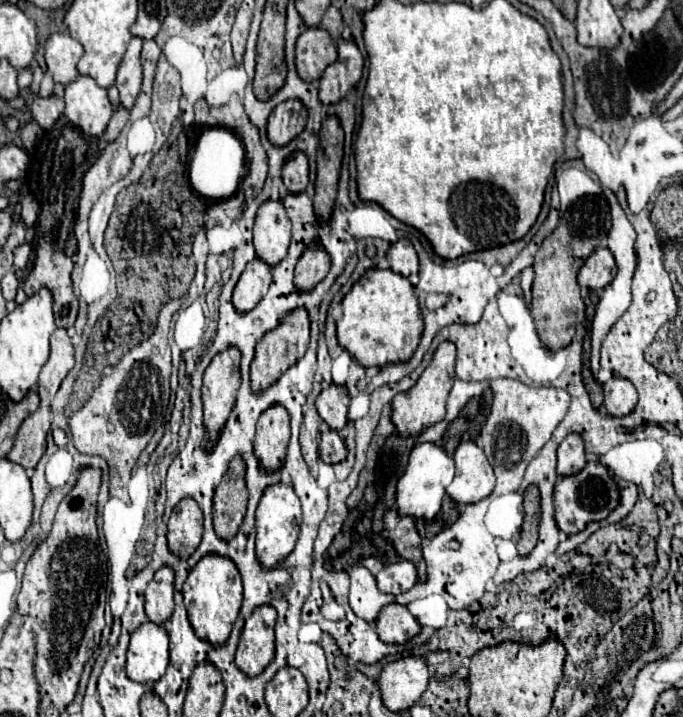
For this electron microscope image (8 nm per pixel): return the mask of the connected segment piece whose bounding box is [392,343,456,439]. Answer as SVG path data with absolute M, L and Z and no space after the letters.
M442 343L436 349L434 359L426 367L426 371L420 375L416 387L412 387L412 391L406 391L406 393L400 393L394 397L392 423L400 437L404 437L404 439L418 437L424 429L428 429L430 425L434 425L446 417L446 399L448 399L448 393L450 393L452 381L454 381L454 357L456 357L454 343Z

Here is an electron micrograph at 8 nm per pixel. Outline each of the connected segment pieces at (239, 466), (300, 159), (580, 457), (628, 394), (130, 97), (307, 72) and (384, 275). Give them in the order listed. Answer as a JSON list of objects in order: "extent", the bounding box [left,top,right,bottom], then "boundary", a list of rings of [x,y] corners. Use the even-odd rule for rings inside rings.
[{"extent":[214,455,248,539],"boundary":[[[236,455],[230,461],[222,483],[214,493],[214,531],[222,539],[232,539],[238,533],[238,527],[246,513],[248,489],[246,489],[246,463],[242,455]]]},{"extent":[282,151,308,193],"boundary":[[[294,151],[282,169],[282,181],[290,193],[300,193],[308,185],[308,157],[302,151]]]},{"extent":[558,435,586,475],"boundary":[[[568,435],[558,447],[558,475],[574,475],[586,465],[584,457],[584,441],[580,435]]]},{"extent":[604,377,638,417],"boundary":[[[612,377],[604,385],[604,407],[608,415],[626,417],[634,411],[636,403],[638,403],[638,393],[632,387],[632,383],[628,383],[628,379]]]},{"extent":[116,37,142,109],"boundary":[[[132,37],[128,51],[120,63],[118,75],[116,75],[116,87],[120,91],[120,103],[124,109],[132,109],[140,85],[142,85],[142,63],[140,63],[140,49],[142,49],[142,39]]]},{"extent":[296,27,338,81],"boundary":[[[308,27],[296,41],[296,69],[304,81],[316,81],[338,59],[336,43],[328,31]]]},{"extent":[338,269,424,367],"boundary":[[[368,269],[342,299],[344,315],[338,325],[338,343],[362,365],[382,367],[408,361],[424,331],[424,315],[412,283],[390,269]]]}]

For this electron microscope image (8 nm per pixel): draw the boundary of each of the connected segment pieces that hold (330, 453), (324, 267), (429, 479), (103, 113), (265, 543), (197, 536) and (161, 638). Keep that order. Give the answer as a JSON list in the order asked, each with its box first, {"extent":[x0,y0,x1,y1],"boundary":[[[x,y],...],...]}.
[{"extent":[318,429,348,465],"boundary":[[[332,429],[322,433],[322,441],[318,445],[318,451],[320,451],[322,461],[328,463],[328,465],[336,465],[336,463],[344,461],[346,453],[348,453],[342,437],[336,431],[332,431]]]},{"extent":[296,241,330,291],"boundary":[[[314,241],[300,257],[298,265],[296,265],[296,287],[300,287],[300,291],[310,291],[320,279],[324,279],[330,271],[330,255],[328,251]]]},{"extent":[396,443,454,521],"boundary":[[[434,443],[416,445],[410,453],[404,475],[398,481],[398,493],[396,493],[398,515],[430,521],[440,511],[440,503],[442,503],[446,487],[452,483],[452,479],[454,479],[454,461],[444,453],[442,447],[438,447]]]},{"extent":[64,75,112,137],"boundary":[[[80,75],[66,85],[64,117],[86,137],[100,137],[112,117],[106,91],[92,77]]]},{"extent":[256,481,302,569],"boundary":[[[284,481],[266,487],[256,509],[256,555],[266,569],[274,567],[292,551],[300,533],[300,521],[302,521],[300,499],[296,497],[294,487]]]},{"extent":[168,497,202,557],"boundary":[[[190,497],[182,499],[168,521],[168,547],[174,555],[190,557],[202,539],[202,509]]]},{"extent":[126,621,170,683],"boundary":[[[152,621],[140,625],[132,633],[130,647],[126,653],[128,677],[140,683],[160,679],[168,667],[168,653],[170,637],[164,625],[156,625]]]}]

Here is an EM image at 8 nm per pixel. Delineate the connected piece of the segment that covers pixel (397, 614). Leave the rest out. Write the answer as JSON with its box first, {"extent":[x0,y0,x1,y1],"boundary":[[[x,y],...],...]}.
{"extent":[376,603,422,645],"boundary":[[[392,603],[384,607],[376,619],[376,631],[384,643],[394,643],[394,645],[404,645],[412,637],[420,633],[422,625],[418,619],[398,603]]]}

